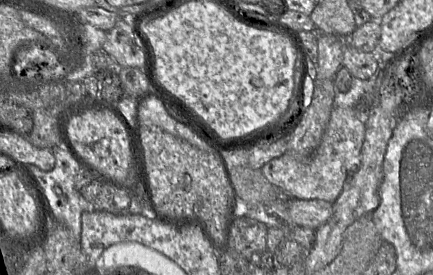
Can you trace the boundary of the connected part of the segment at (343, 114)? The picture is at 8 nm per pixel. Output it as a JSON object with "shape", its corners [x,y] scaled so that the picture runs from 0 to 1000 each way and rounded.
{"shape":[[[850,375],[845,396],[831,404],[771,385],[739,527],[718,575],[684,575],[672,560],[656,560],[605,607],[610,644],[647,695],[663,702],[663,735],[672,720],[771,735],[799,662],[831,607],[848,415]]]}

